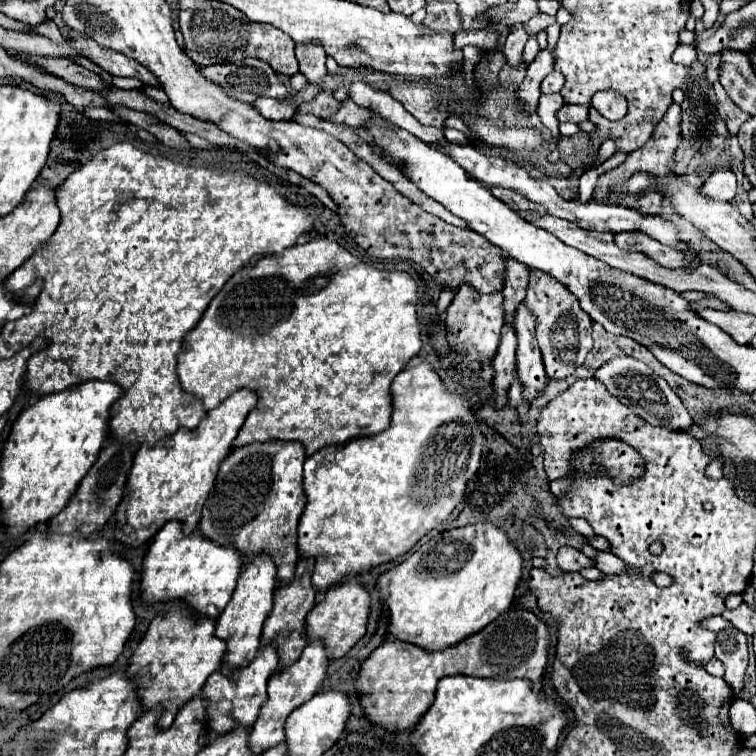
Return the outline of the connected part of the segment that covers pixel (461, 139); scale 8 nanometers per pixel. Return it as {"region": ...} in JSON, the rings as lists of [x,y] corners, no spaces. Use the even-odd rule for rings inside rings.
{"region":[[[446,128],[444,130],[444,136],[449,142],[454,144],[468,145],[470,143],[466,134],[453,128]]]}

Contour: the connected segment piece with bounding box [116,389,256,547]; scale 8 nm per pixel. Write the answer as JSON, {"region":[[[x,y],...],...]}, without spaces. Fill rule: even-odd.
{"region":[[[240,389],[216,409],[208,411],[196,431],[180,429],[172,437],[158,441],[156,447],[142,445],[138,449],[128,473],[124,497],[116,509],[116,525],[126,533],[116,535],[122,545],[140,547],[142,543],[148,543],[168,521],[182,521],[186,535],[198,527],[202,505],[214,485],[220,463],[230,453],[232,441],[254,405],[254,391]]]}

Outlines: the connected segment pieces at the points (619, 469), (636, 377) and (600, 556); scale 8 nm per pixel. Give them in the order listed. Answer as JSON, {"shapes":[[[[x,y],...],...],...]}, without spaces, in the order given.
{"shapes":[[[[618,439],[600,441],[574,457],[574,467],[580,471],[588,469],[590,463],[602,465],[602,471],[616,483],[630,483],[644,473],[644,461],[638,451]]],[[[626,355],[612,357],[606,365],[602,365],[594,373],[594,379],[604,383],[610,395],[618,397],[620,403],[628,405],[632,413],[636,413],[638,417],[642,417],[650,425],[660,425],[660,427],[668,427],[668,429],[676,431],[676,429],[690,427],[694,423],[694,419],[690,417],[690,413],[682,405],[680,397],[670,389],[670,385],[638,359],[632,359]]],[[[598,551],[596,557],[592,557],[592,561],[594,561],[594,567],[600,569],[602,573],[606,573],[606,575],[622,573],[622,571],[624,571],[624,563],[622,563],[618,557],[612,557],[612,553],[602,553],[602,551]]]]}

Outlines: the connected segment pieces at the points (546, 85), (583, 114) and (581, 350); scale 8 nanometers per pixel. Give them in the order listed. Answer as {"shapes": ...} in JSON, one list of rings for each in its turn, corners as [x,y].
{"shapes":[[[[554,70],[542,81],[542,93],[558,93],[564,85],[564,77],[559,71]]],[[[564,105],[558,113],[556,113],[558,121],[564,123],[564,121],[570,121],[570,123],[580,123],[588,117],[588,109],[582,107],[582,105]]],[[[530,271],[530,281],[526,289],[526,307],[532,311],[536,319],[536,341],[542,353],[542,361],[546,367],[548,379],[566,379],[572,377],[576,367],[580,367],[592,349],[592,319],[588,313],[580,309],[580,305],[574,301],[574,295],[568,293],[568,289],[554,281],[552,277],[546,277],[546,273]]]]}

